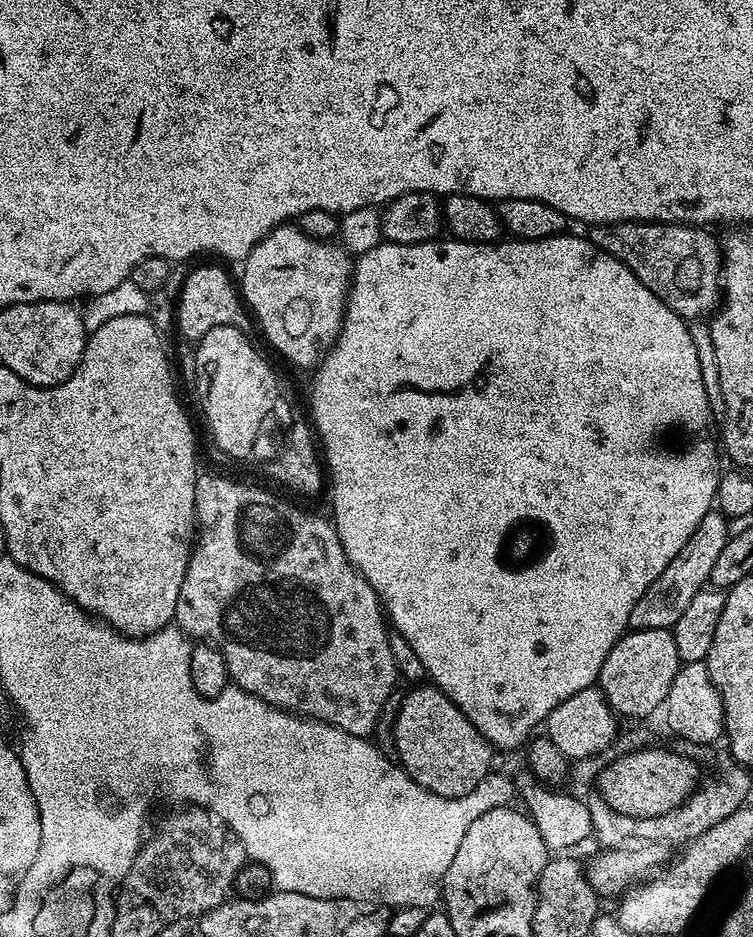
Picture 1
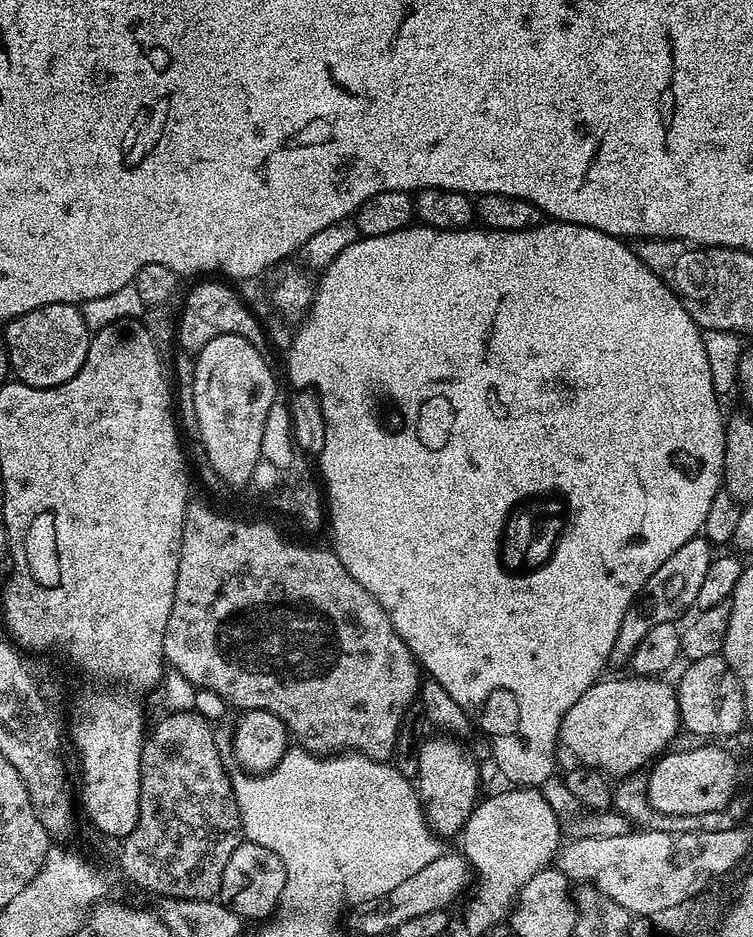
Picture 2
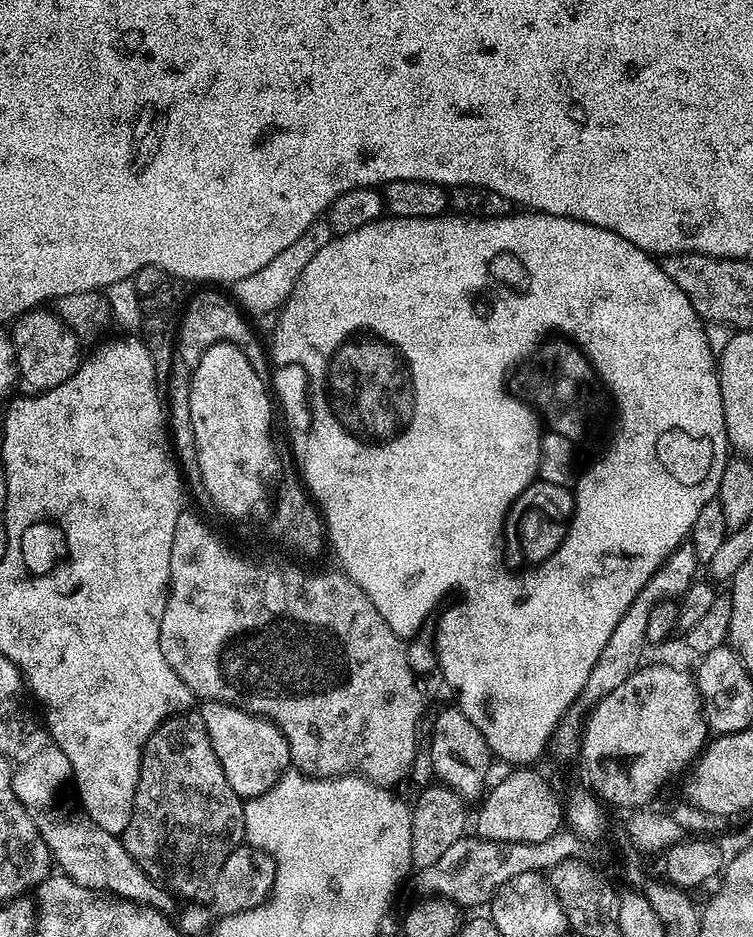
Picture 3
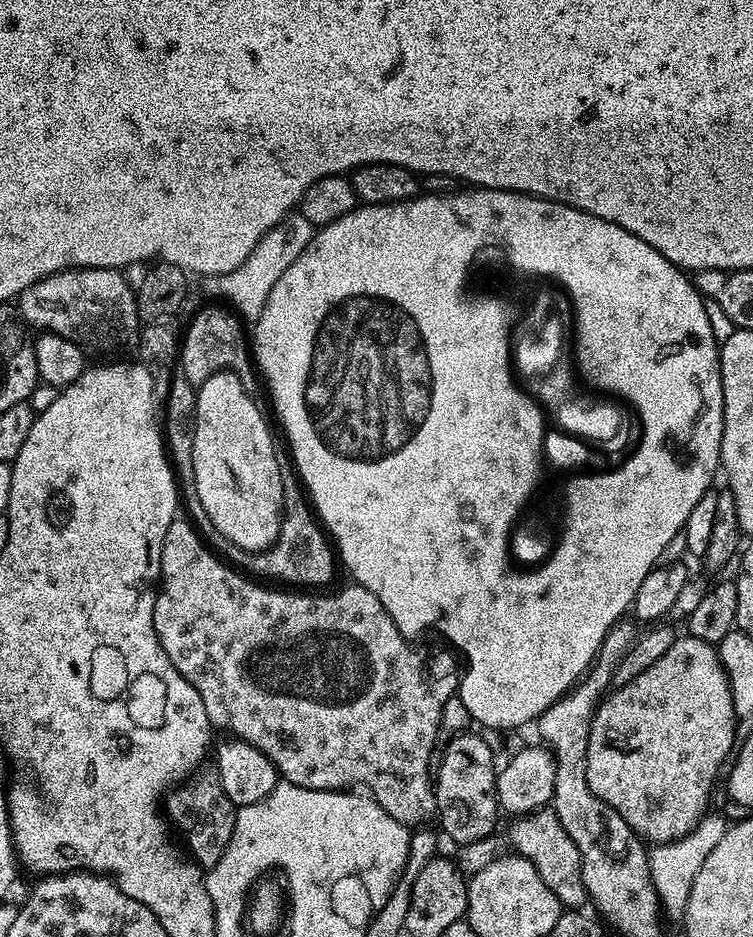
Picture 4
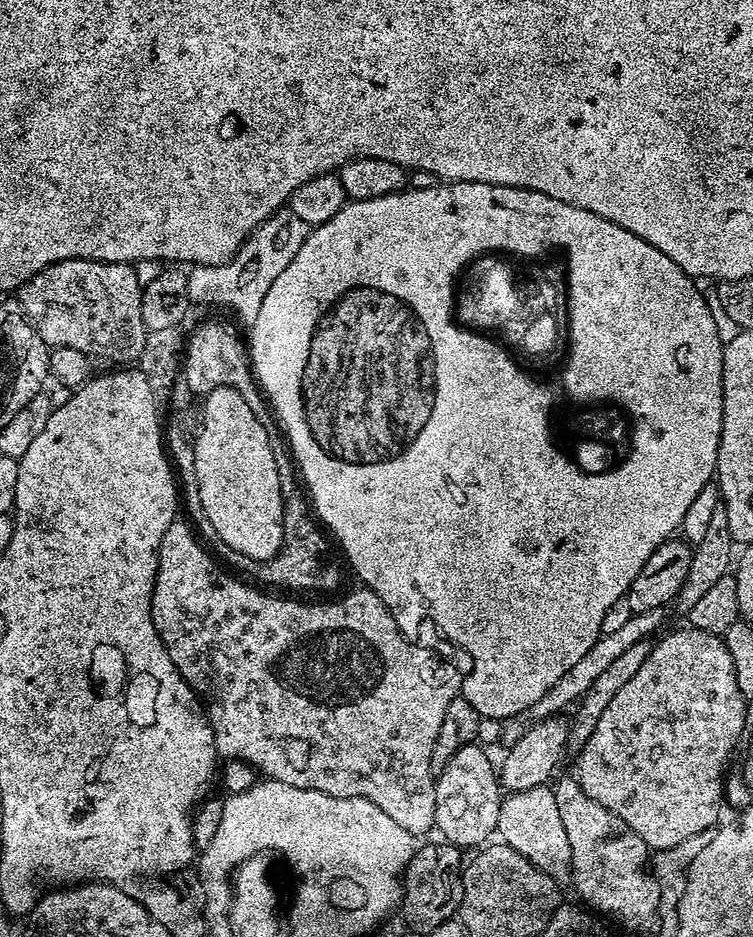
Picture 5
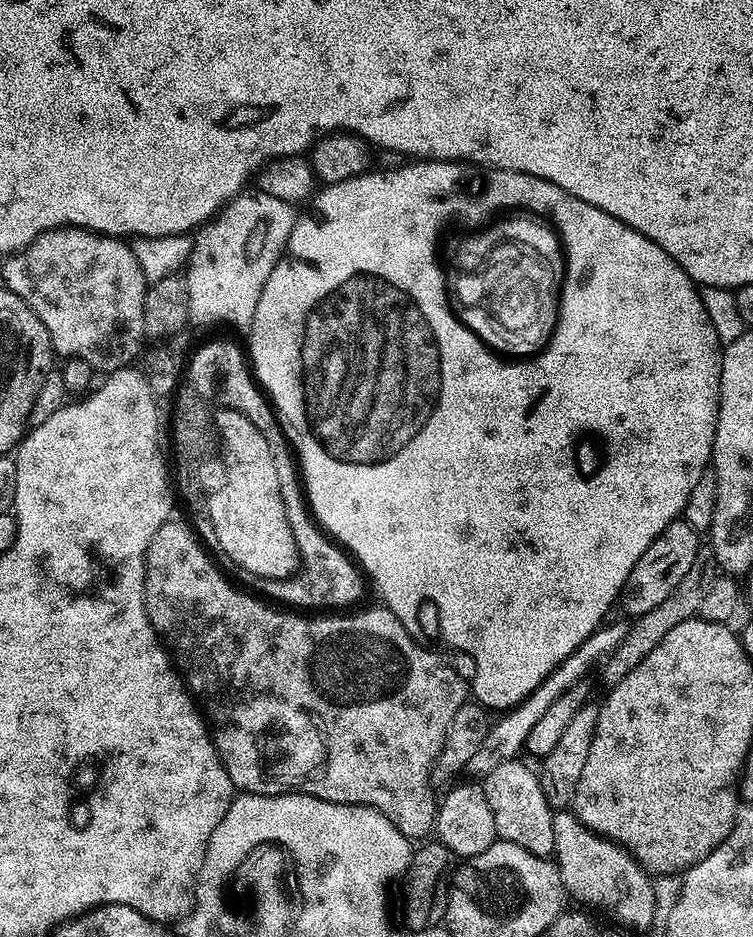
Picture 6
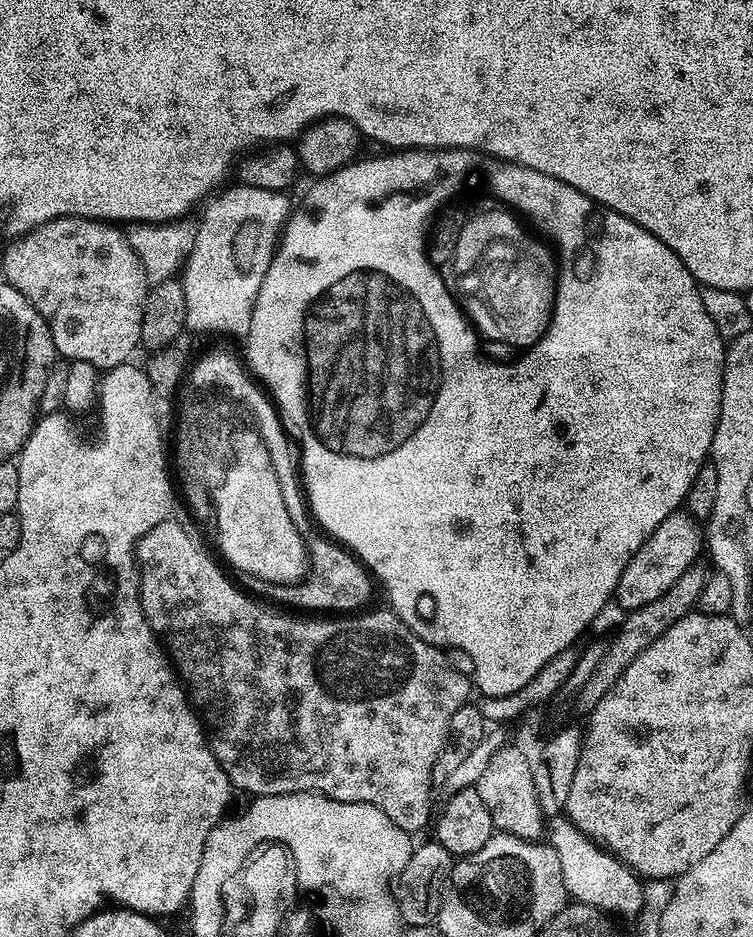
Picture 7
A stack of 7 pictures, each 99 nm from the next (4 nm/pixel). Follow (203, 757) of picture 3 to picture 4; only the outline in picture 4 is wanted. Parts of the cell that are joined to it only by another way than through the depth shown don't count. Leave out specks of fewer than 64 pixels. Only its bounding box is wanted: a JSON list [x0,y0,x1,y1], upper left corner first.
[162,771,237,870]

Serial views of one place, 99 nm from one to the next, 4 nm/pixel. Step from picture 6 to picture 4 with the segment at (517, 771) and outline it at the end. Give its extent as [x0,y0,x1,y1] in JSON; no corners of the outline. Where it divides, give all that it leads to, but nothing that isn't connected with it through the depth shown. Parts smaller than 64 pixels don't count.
[510,810,589,909]

